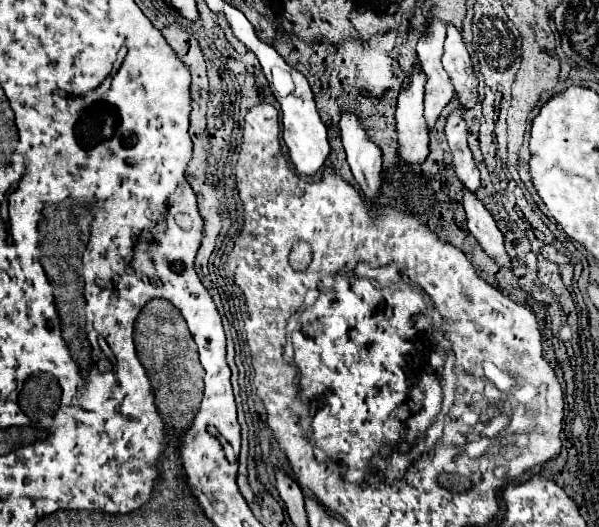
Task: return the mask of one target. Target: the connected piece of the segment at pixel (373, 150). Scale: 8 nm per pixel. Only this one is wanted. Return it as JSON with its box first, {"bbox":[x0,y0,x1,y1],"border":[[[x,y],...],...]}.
{"bbox":[339,110,381,202],"border":[[[341,110],[339,128],[351,172],[361,186],[365,198],[369,202],[375,202],[381,188],[381,150],[371,140],[371,136],[367,136],[357,114]]]}

